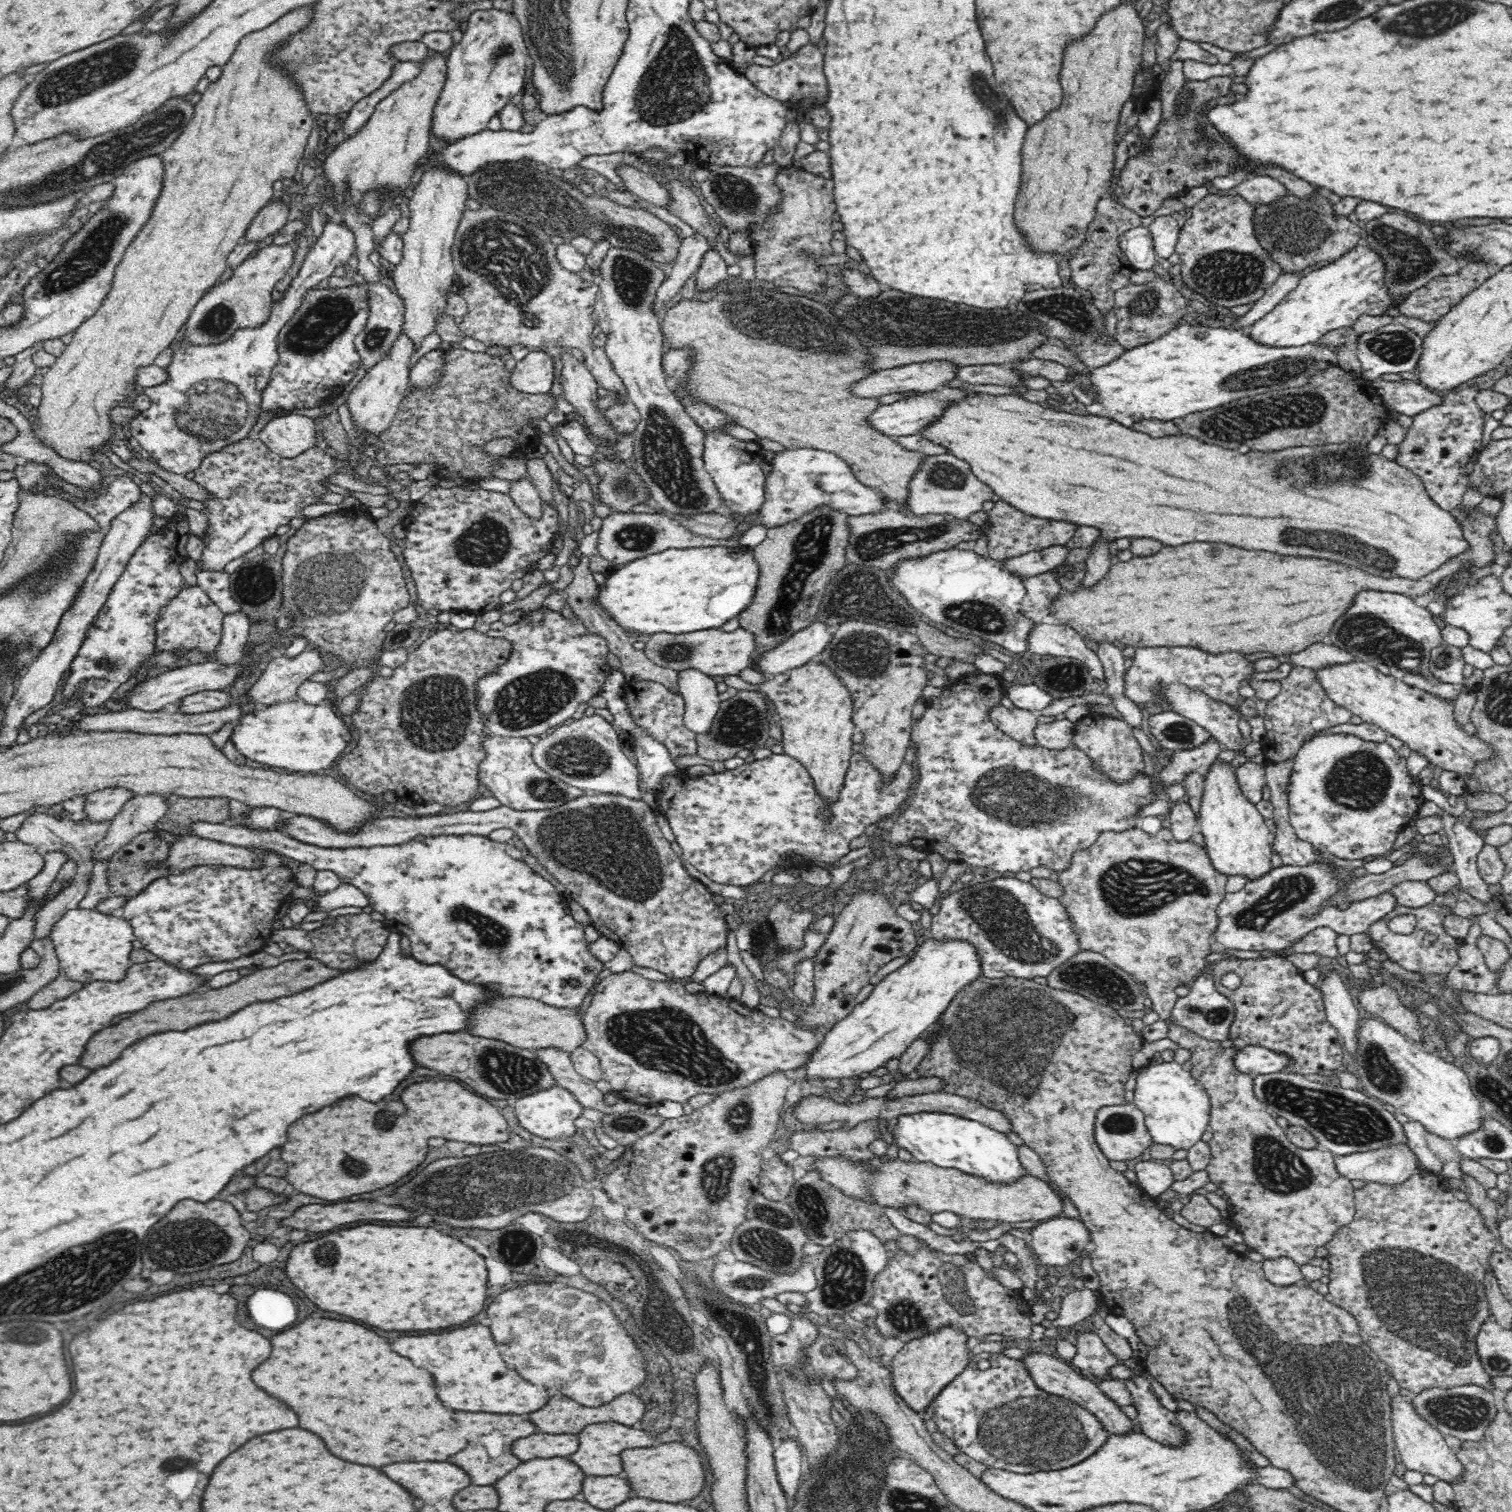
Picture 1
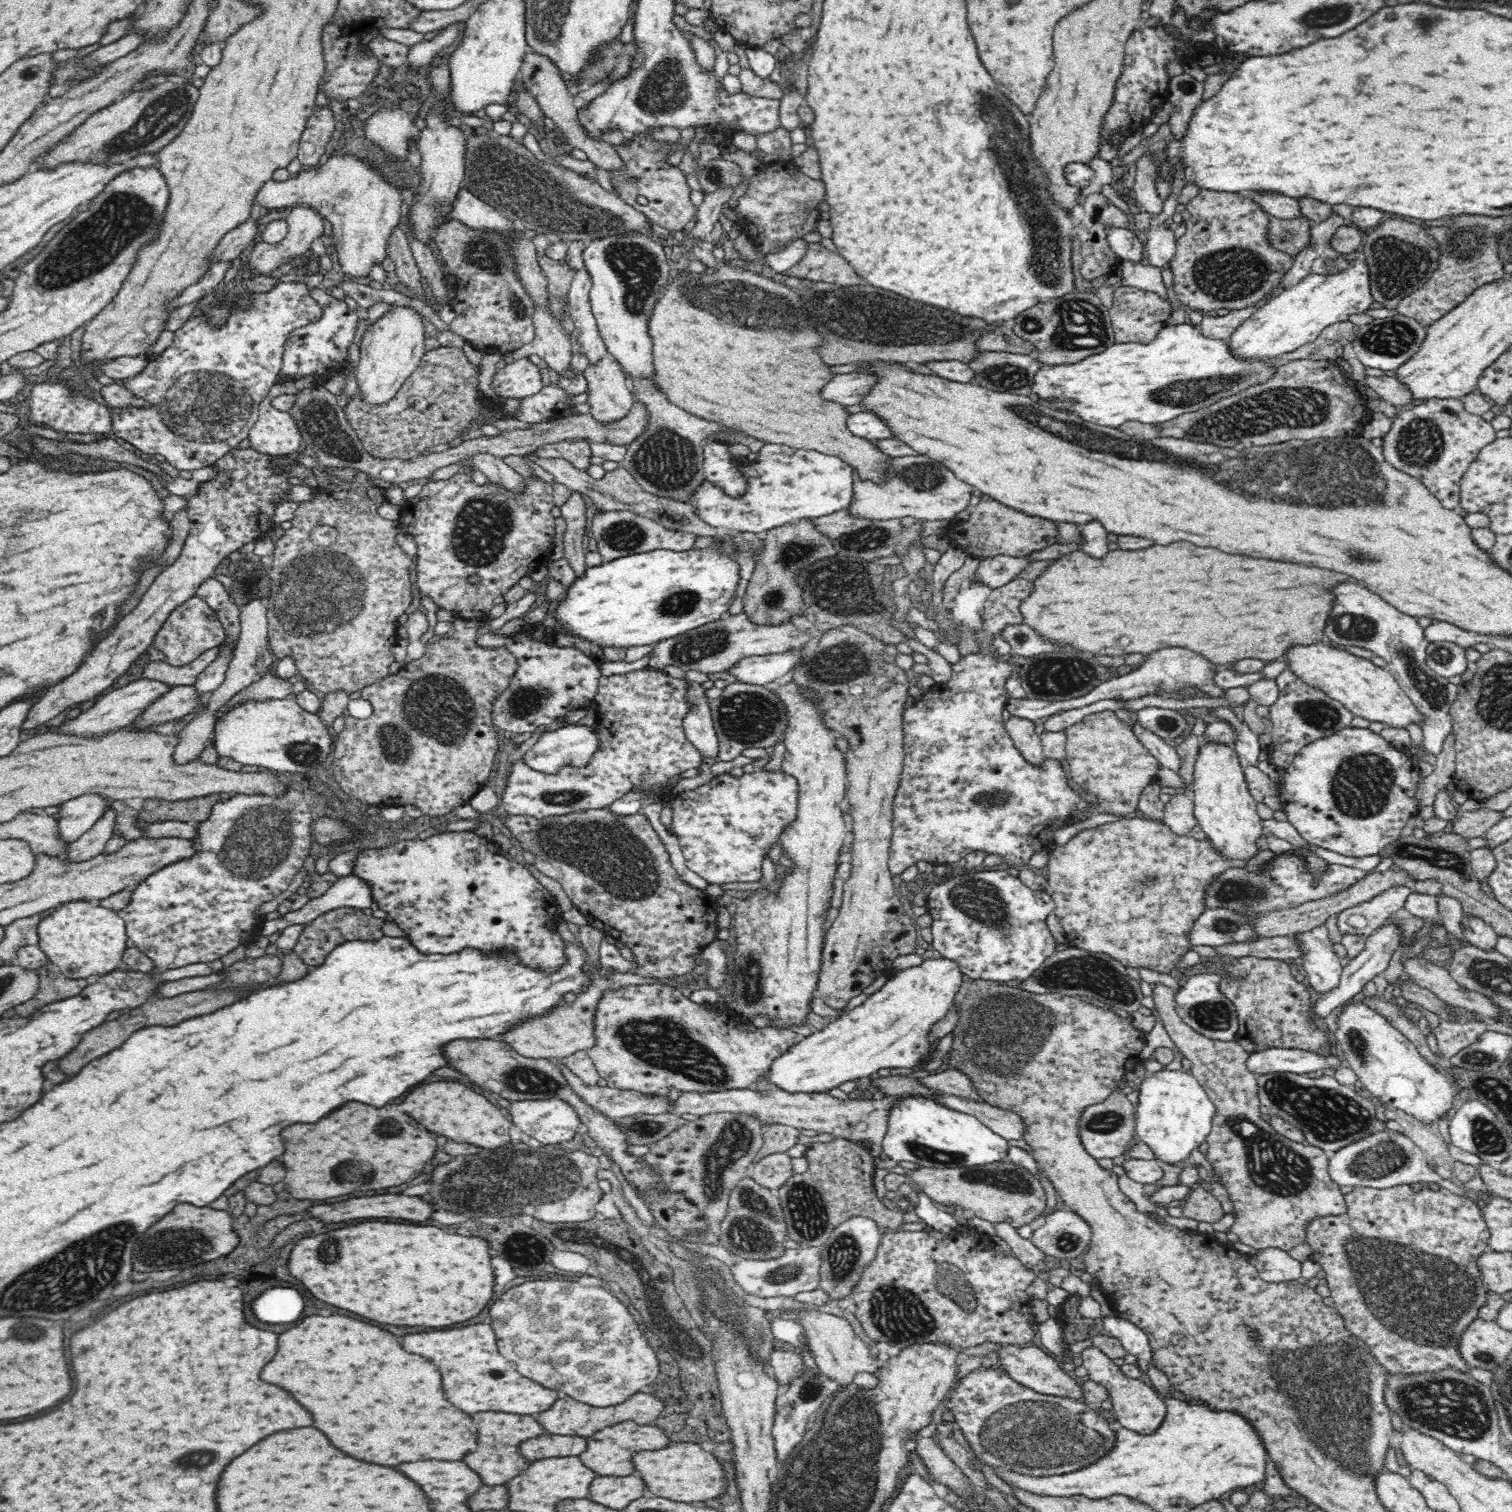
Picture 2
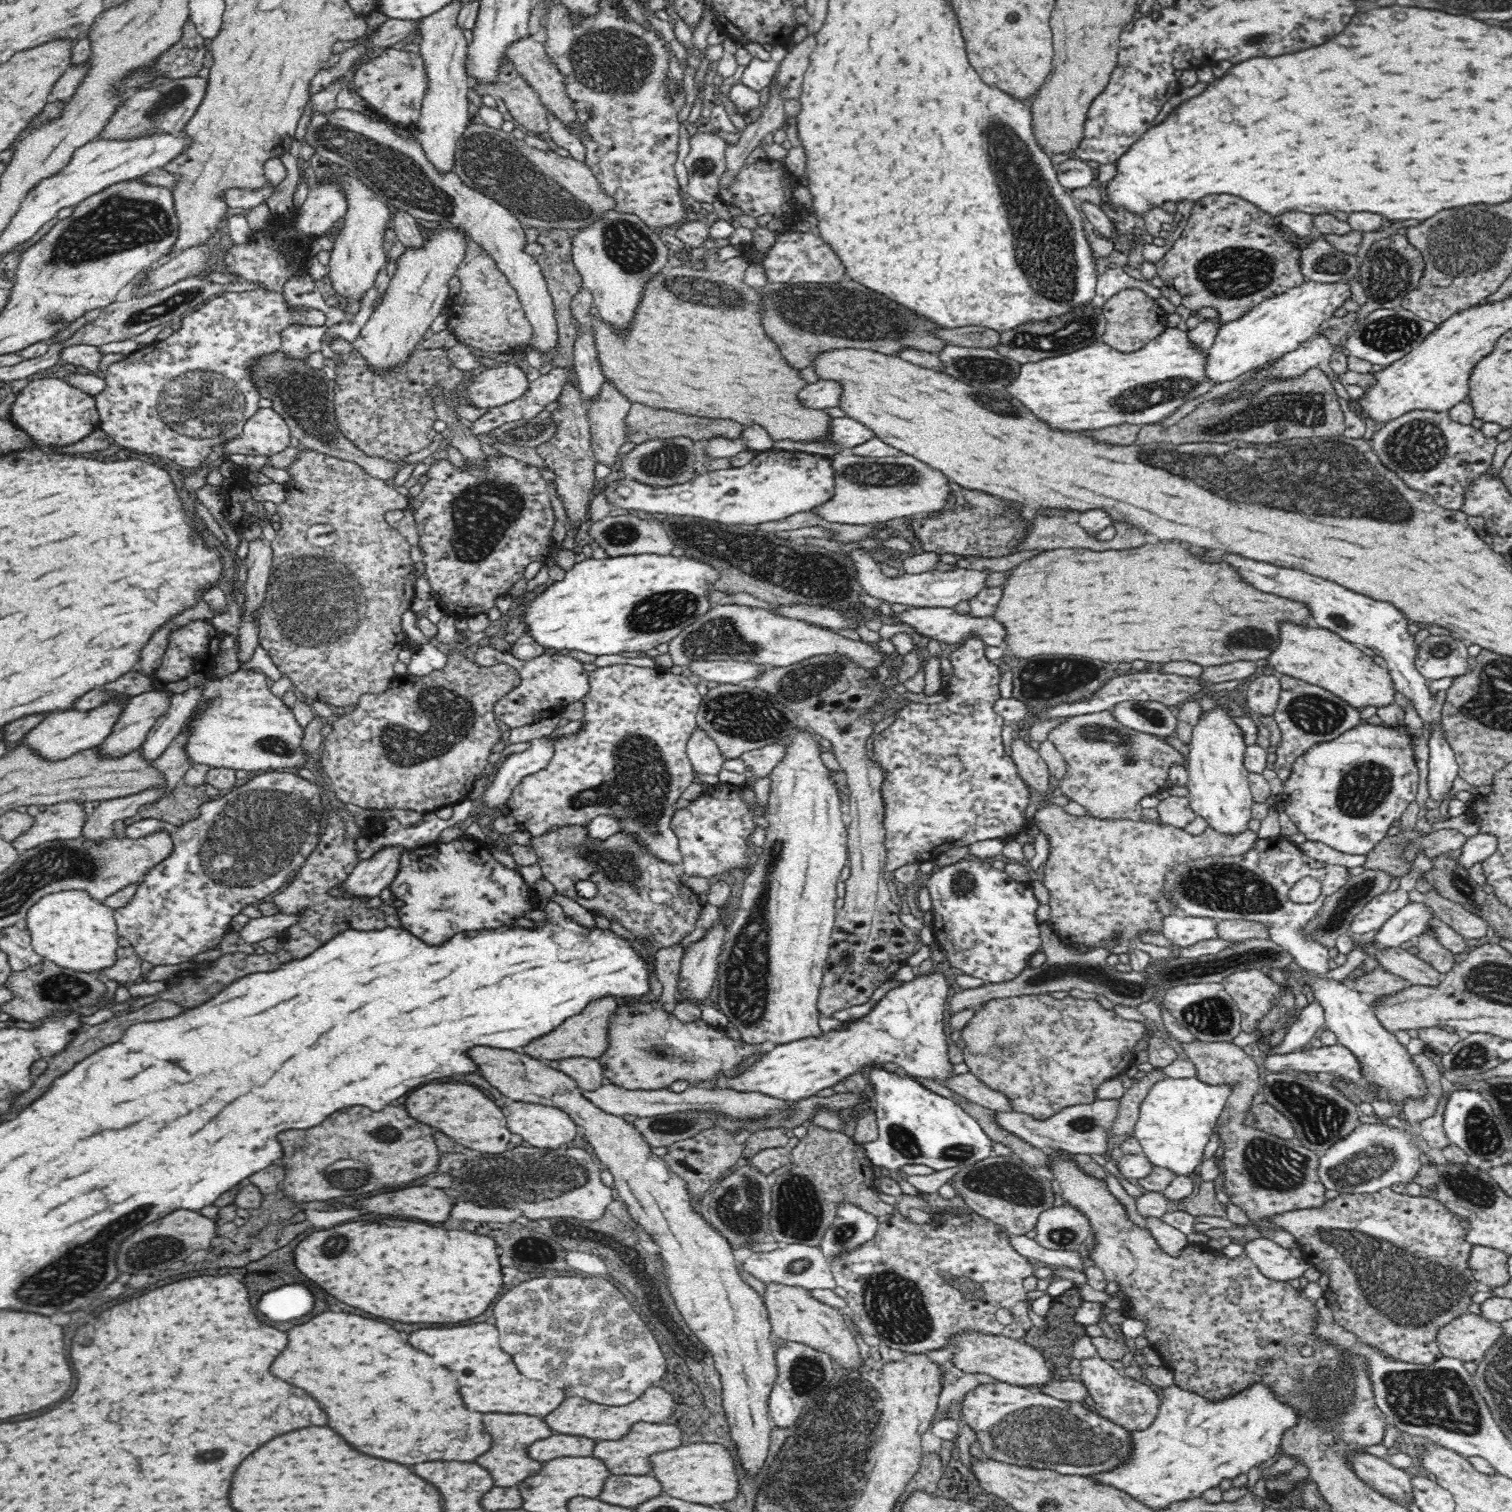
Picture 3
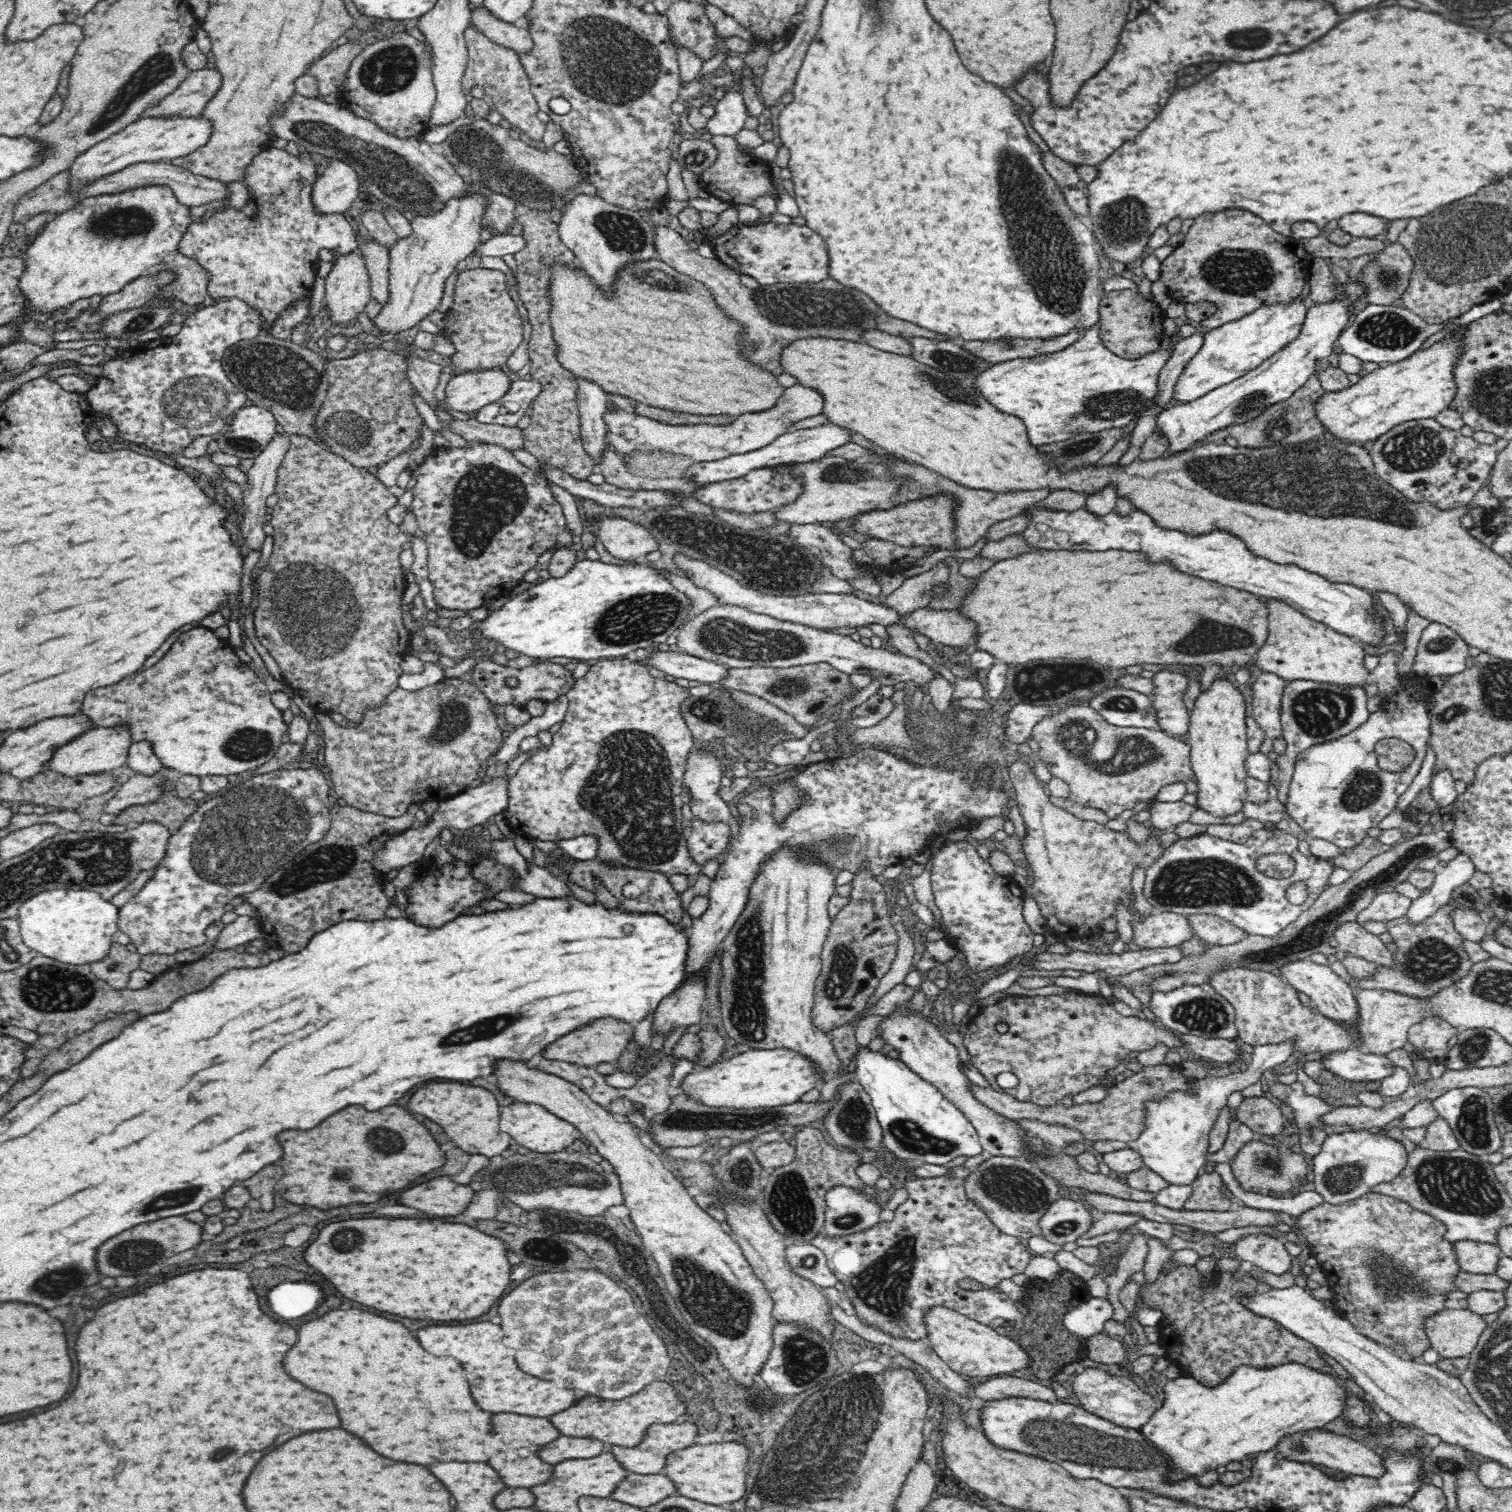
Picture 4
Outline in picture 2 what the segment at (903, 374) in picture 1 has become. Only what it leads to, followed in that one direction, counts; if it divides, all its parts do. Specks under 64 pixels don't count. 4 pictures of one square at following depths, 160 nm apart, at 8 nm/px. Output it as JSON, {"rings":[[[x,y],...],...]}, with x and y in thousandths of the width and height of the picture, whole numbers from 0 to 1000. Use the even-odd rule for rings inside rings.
{"rings":[[[554,247],[552,249],[546,257],[544,257],[544,263],[550,265],[557,269],[567,267],[575,259],[578,250],[574,247]]]}

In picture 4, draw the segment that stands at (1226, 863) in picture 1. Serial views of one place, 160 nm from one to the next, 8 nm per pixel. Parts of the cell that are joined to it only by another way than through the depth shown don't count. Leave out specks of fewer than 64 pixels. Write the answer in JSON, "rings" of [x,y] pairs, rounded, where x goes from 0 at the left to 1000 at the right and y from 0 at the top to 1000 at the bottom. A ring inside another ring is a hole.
{"rings":[[[803,448],[800,454],[795,456],[792,460],[791,460],[791,463],[790,463],[790,469],[787,470],[787,479],[786,483],[786,492],[788,494],[787,497],[787,503],[788,507],[789,508],[790,513],[791,513],[791,515],[792,515],[792,524],[792,524],[792,534],[795,534],[795,536],[798,536],[798,537],[800,537],[804,540],[813,540],[813,538],[817,538],[817,537],[820,537],[821,536],[821,533],[823,533],[823,530],[824,530],[824,521],[823,517],[825,516],[825,511],[823,508],[825,501],[826,500],[826,495],[825,495],[825,479],[824,479],[824,464],[823,460],[821,460],[821,456],[820,454],[817,454],[817,452],[815,452],[815,450],[811,448]]]}

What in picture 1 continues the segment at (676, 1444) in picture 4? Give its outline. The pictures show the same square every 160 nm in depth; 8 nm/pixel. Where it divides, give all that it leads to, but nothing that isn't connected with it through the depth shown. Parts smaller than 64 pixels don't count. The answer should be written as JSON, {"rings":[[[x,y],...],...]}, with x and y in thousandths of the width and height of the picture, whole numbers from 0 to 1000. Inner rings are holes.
{"rings":[[[402,940],[401,942],[390,942],[384,947],[384,958],[381,962],[377,963],[378,967],[381,967],[388,975],[390,976],[407,976],[412,972],[410,962],[411,959],[417,958],[429,958],[434,956],[435,953],[429,947],[419,943],[410,942],[409,940]]]}

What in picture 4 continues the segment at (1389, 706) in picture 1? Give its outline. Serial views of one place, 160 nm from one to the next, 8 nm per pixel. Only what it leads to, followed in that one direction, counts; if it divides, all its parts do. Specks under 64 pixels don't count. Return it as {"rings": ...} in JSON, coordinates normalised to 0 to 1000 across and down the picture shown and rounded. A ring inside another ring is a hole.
{"rings":[[[837,396],[836,398],[839,403],[839,422],[829,435],[829,438],[835,444],[845,446],[851,451],[868,450],[888,454],[905,452],[905,444],[902,442],[903,431],[897,423],[868,410],[849,397]]]}

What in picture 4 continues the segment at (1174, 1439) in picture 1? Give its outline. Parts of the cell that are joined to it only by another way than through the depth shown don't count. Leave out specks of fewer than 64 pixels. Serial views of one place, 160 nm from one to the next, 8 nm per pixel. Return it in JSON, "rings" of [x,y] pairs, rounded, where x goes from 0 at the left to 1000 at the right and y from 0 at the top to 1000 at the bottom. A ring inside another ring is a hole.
{"rings":[[[718,905],[708,914],[710,922],[713,924],[714,929],[718,934],[724,935],[728,938],[733,939],[738,942],[755,946],[763,935],[765,929],[763,924],[757,921],[749,912],[742,907],[729,907],[726,905]]]}

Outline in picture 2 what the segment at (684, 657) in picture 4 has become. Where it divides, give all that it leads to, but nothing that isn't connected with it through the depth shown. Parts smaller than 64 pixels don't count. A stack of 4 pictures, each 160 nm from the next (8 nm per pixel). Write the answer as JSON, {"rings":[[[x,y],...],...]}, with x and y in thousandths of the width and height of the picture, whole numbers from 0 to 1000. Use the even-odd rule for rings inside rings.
{"rings":[[[521,431],[516,433],[495,434],[488,437],[479,444],[485,447],[488,452],[502,452],[505,454],[513,448],[521,446],[529,435],[529,431]]]}

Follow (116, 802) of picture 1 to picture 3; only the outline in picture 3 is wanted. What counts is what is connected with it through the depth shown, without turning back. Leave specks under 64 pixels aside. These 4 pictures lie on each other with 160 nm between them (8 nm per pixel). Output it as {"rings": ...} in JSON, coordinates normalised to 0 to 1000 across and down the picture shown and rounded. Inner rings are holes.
{"rings":[[[50,530],[33,532],[22,540],[21,546],[7,558],[13,564],[34,556],[47,556],[55,552],[58,542],[54,532]]]}

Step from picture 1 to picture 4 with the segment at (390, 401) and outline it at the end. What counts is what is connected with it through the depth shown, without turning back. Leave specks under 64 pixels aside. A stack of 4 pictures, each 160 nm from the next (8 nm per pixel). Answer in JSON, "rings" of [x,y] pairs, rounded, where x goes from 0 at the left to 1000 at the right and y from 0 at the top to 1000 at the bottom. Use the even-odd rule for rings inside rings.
{"rings":[[[321,120],[308,121],[306,130],[298,131],[287,142],[270,143],[272,155],[265,158],[257,165],[258,200],[248,211],[253,220],[266,220],[274,217],[279,210],[287,206],[292,198],[294,187],[302,175],[313,168],[318,161],[319,145],[322,137],[322,130],[327,128]]]}

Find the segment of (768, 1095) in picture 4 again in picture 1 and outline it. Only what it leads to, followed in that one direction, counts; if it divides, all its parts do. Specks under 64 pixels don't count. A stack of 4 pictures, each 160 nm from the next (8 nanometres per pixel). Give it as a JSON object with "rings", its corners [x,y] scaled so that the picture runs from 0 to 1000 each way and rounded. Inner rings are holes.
{"rings":[[[614,622],[606,626],[602,635],[585,646],[574,660],[565,665],[563,669],[556,676],[547,681],[544,689],[536,696],[536,700],[528,705],[532,707],[532,714],[554,714],[556,713],[565,713],[571,709],[578,709],[582,705],[590,701],[595,700],[604,688],[608,687],[618,677],[627,667],[630,661],[633,659],[637,653],[642,651],[648,645],[648,637],[646,634],[646,628],[640,622],[619,622]]]}

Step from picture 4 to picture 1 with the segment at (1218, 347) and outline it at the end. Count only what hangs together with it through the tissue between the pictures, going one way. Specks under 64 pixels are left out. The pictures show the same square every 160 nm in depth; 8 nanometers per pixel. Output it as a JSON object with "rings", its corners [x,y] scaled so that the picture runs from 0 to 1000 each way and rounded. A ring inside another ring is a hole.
{"rings":[[[897,163],[881,175],[865,180],[861,183],[856,192],[847,201],[825,218],[825,223],[832,228],[840,229],[858,229],[870,227],[880,218],[894,216],[901,208],[913,209],[918,202],[925,202],[925,200],[930,197],[925,196],[923,199],[920,197],[919,190],[914,188],[916,182],[916,173],[911,167],[905,163]]]}

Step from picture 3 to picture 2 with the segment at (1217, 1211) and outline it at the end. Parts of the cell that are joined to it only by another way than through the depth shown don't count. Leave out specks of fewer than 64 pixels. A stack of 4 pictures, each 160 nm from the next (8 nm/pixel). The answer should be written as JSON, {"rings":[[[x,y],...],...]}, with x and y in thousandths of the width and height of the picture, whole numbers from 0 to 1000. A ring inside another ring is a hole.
{"rings":[[[794,784],[788,787],[784,792],[782,798],[783,805],[794,808],[798,808],[801,810],[806,808],[810,804],[807,795]]]}

